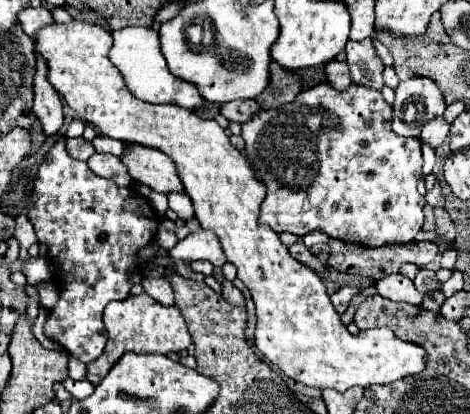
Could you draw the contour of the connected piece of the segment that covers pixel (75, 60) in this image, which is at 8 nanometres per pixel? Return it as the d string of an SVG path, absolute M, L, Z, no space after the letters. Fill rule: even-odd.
M73 19L69 23L51 23L45 25L41 31L37 31L37 37L33 37L33 41L35 41L35 51L47 61L49 69L47 81L59 95L63 95L67 105L83 121L97 125L99 131L107 137L159 149L175 161L177 173L185 185L185 193L193 201L195 219L201 223L203 229L209 229L217 235L221 249L227 255L227 261L237 267L237 279L245 283L245 287L251 293L251 299L255 301L255 315L257 315L255 347L263 353L267 361L271 361L287 377L303 385L319 389L335 389L341 393L355 385L369 387L373 383L393 383L401 377L415 375L425 369L423 363L425 351L415 343L401 341L399 337L393 335L389 327L367 329L361 331L359 335L351 335L347 331L335 307L331 305L323 281L309 267L301 265L291 257L289 249L279 241L279 235L273 229L259 223L259 211L265 199L265 183L255 177L255 171L251 169L249 161L241 155L241 151L237 151L229 143L229 137L217 125L217 121L199 119L195 113L183 107L151 105L135 99L125 87L119 69L107 57L113 45L113 37L107 29L99 25L81 19Z

